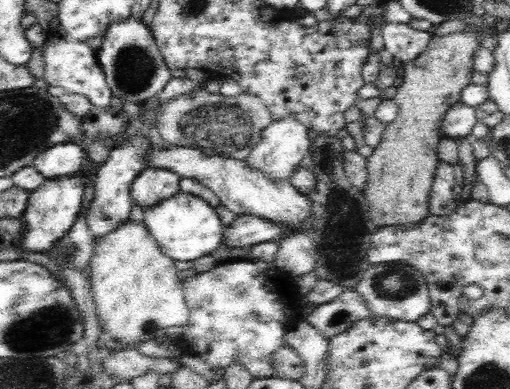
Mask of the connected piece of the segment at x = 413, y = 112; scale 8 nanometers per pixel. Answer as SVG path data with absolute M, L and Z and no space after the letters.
M449 32L448 35L433 36L427 48L418 54L414 61L401 65L397 92L393 97L398 106L398 115L384 128L380 143L367 157L368 181L364 185L363 193L365 201L369 204L369 215L377 228L396 226L396 229L404 229L406 226L419 225L431 215L429 193L437 164L440 162L437 145L444 137L440 123L450 107L461 100L462 90L473 84L474 55L480 46L482 46L480 40L472 32Z

